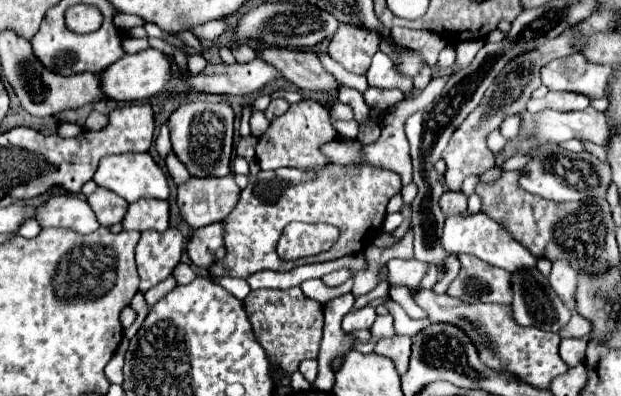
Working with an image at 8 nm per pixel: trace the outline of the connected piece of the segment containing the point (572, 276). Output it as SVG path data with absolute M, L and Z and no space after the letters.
M554 261L552 263L550 285L558 293L558 297L570 309L574 309L574 303L576 303L576 271L568 265L568 261Z

